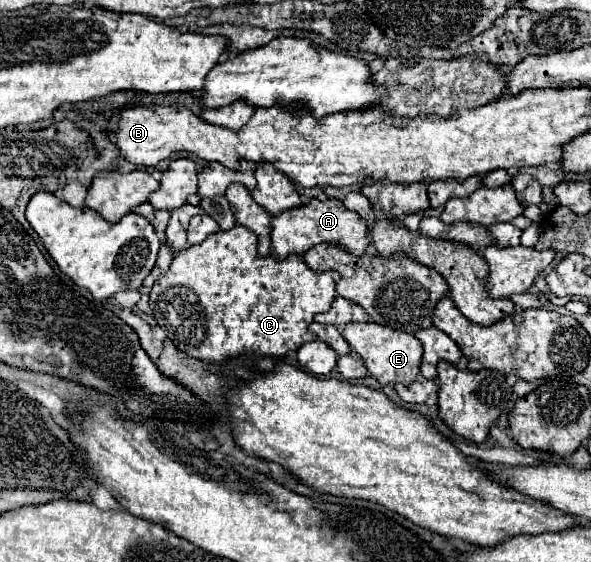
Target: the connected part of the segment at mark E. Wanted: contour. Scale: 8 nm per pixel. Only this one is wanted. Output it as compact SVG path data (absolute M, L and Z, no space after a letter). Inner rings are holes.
M373 322L347 324L341 334L349 342L349 346L363 358L365 368L381 386L393 380L399 384L411 384L419 378L419 364L421 364L423 348L415 336L401 330L393 330L383 324L373 324Z

